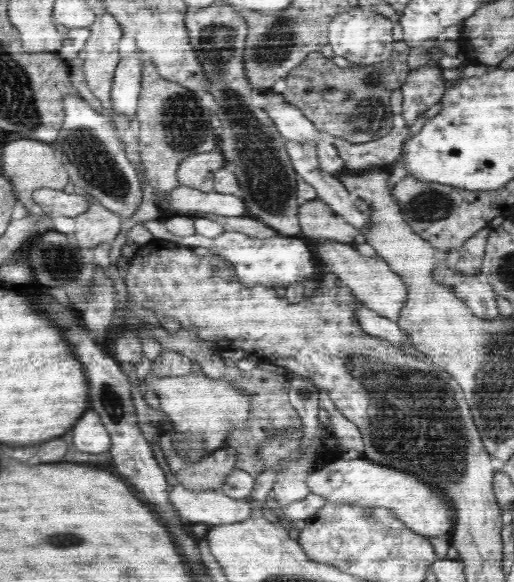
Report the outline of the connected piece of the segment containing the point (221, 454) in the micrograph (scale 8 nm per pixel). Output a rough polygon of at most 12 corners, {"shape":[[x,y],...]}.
{"shape":[[218,448],[176,474],[191,491],[220,491],[236,450]]}

